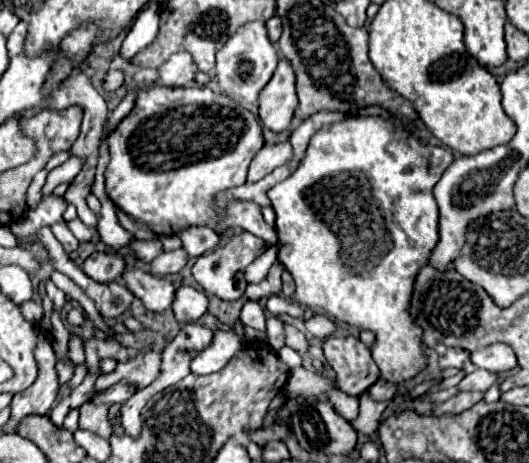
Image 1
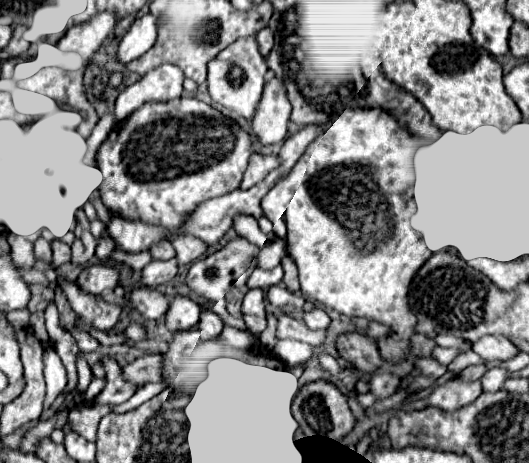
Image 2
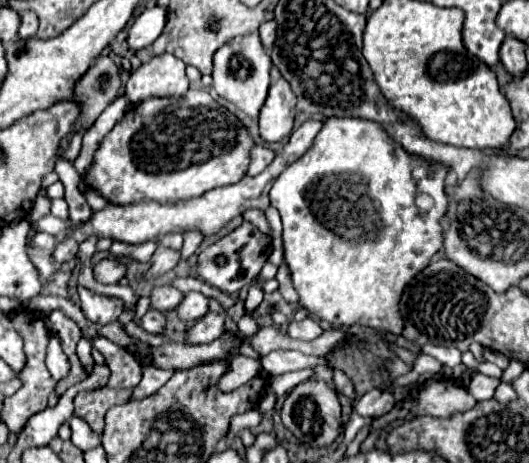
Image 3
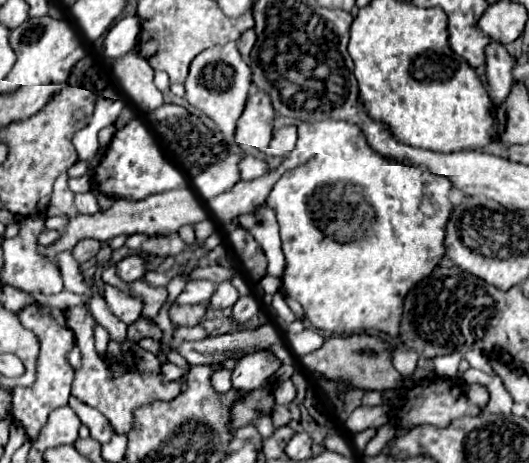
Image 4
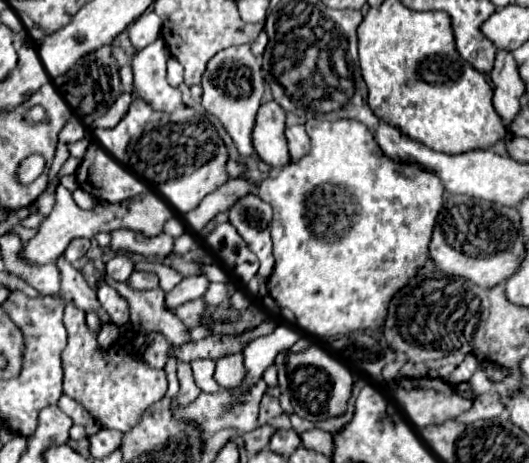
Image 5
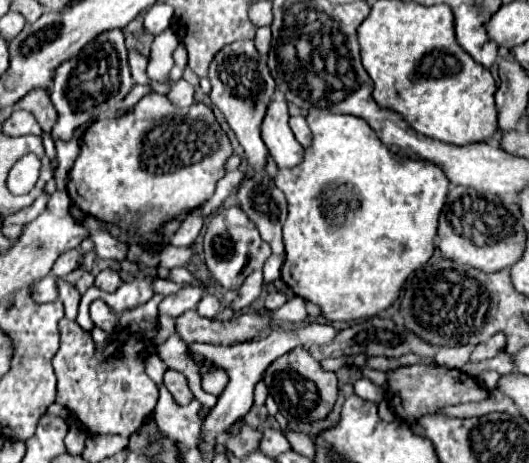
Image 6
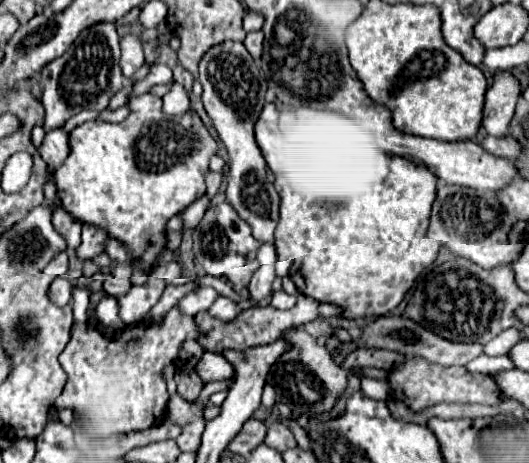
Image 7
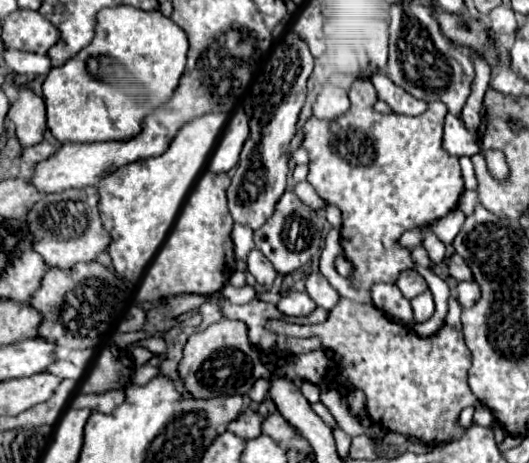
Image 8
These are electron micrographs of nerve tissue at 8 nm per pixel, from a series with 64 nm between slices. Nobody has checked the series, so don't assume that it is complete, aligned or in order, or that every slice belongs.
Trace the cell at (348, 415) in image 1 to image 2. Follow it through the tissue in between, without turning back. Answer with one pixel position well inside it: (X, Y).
(382, 387)

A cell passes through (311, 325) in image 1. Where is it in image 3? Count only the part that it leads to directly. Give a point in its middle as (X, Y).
(309, 330)

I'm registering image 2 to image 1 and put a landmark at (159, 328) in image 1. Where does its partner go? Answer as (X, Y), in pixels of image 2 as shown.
(153, 337)

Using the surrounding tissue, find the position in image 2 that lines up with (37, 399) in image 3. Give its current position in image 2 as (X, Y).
(31, 408)

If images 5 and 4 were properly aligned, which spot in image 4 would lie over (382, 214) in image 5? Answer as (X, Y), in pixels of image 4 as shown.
(393, 214)

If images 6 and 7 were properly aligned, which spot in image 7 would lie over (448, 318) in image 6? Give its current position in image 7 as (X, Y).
(456, 318)

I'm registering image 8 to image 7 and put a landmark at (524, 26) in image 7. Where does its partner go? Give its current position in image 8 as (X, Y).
(3, 30)

